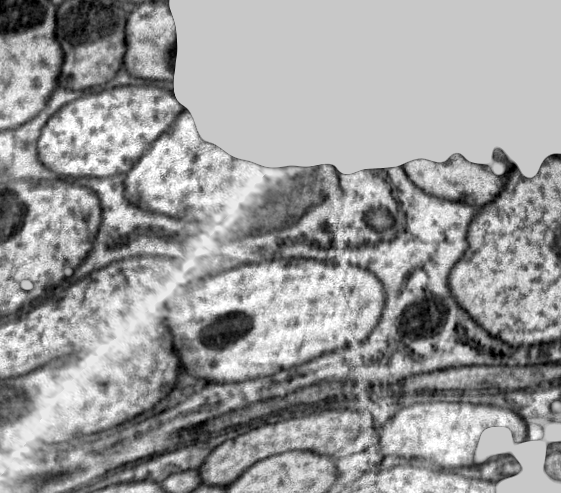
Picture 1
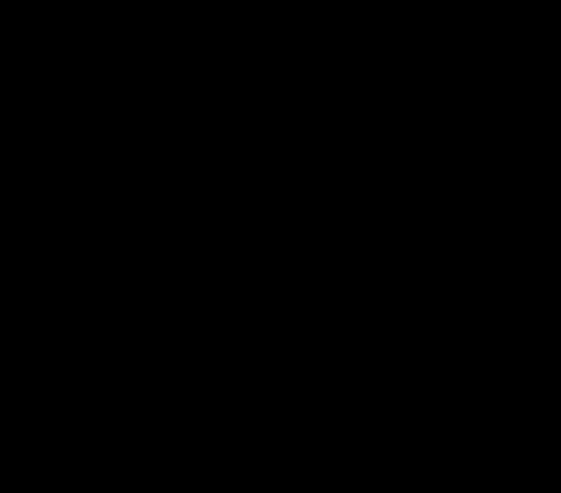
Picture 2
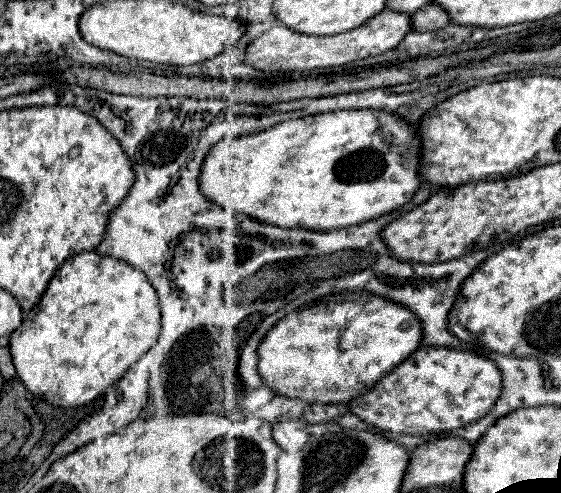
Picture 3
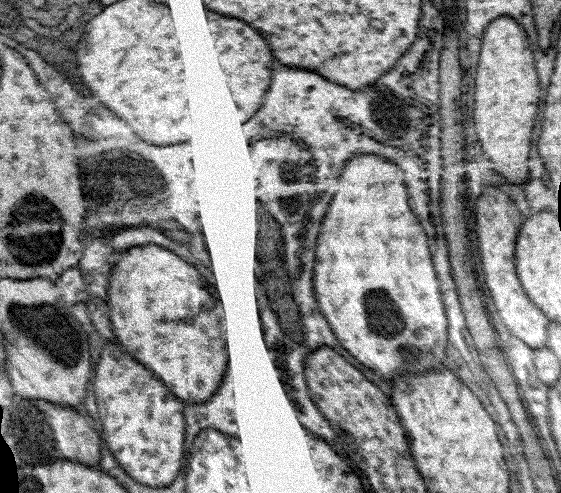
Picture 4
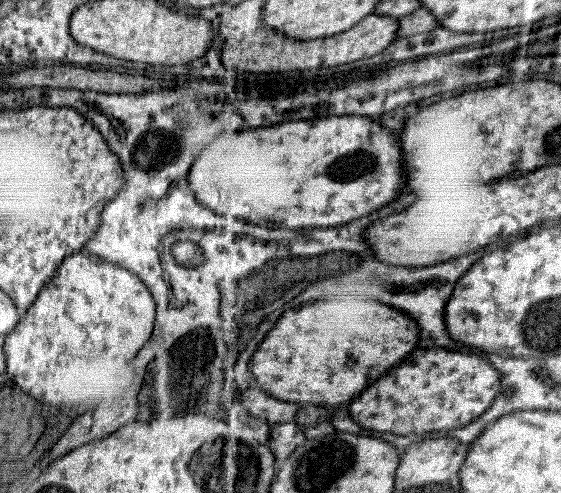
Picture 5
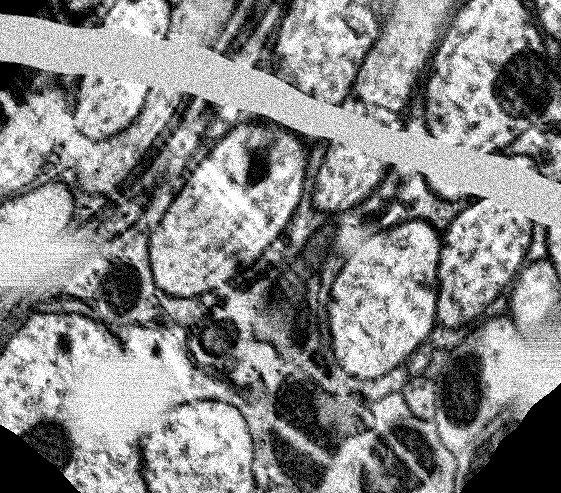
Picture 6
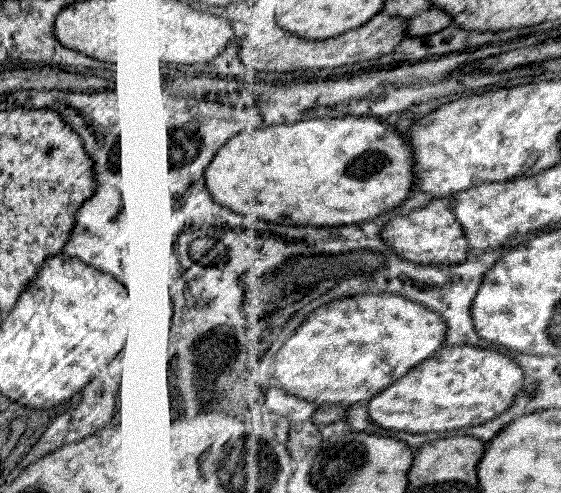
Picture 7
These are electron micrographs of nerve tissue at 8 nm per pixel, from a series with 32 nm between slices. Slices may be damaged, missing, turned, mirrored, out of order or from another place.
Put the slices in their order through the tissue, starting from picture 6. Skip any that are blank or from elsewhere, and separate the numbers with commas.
6, 7, 5, 1, 3, 4

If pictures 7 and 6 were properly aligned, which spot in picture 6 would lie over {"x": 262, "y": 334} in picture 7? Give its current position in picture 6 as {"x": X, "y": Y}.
{"x": 313, "y": 359}

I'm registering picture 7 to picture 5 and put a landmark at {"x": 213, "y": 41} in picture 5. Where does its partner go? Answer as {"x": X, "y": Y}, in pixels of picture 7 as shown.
{"x": 235, "y": 39}

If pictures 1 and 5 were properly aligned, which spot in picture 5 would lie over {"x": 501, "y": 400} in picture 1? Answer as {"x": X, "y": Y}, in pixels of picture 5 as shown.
{"x": 93, "y": 56}

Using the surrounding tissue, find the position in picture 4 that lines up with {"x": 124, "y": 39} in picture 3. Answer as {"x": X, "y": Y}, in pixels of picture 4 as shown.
{"x": 492, "y": 60}

